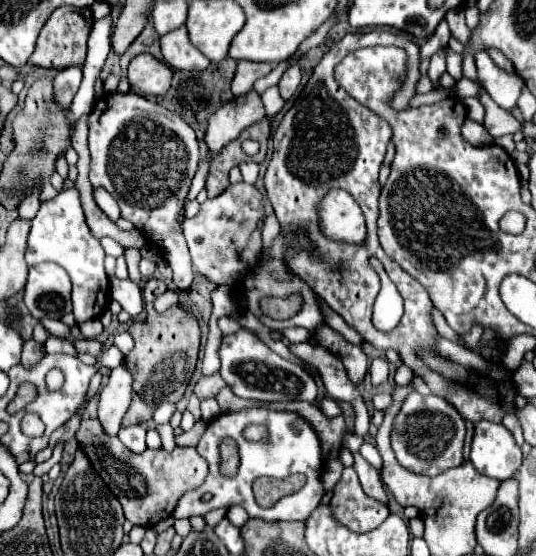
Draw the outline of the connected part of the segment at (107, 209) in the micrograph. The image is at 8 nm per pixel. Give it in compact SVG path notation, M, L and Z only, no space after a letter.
M94 189L94 199L96 199L96 205L112 219L112 221L116 221L118 217L120 217L120 211L118 211L118 203L104 191L104 189Z

